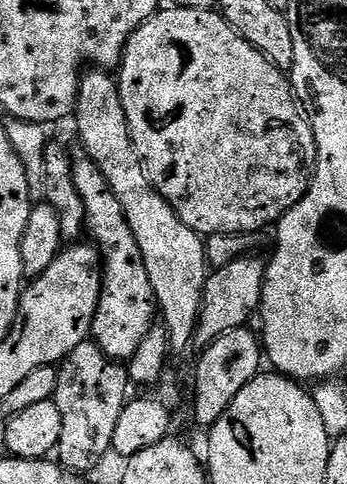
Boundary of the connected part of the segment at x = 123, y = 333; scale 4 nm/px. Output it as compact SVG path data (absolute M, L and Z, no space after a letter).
M83 155L73 160L72 175L74 187L78 187L78 195L82 197L82 207L85 208L87 236L95 245L102 262L100 298L90 337L111 361L127 363L157 320L154 287L150 287L150 275L146 275L146 262L142 260L138 239L134 239L134 231L130 231L130 223L126 223L126 214L122 212L114 191L110 191L106 175L102 175L96 164Z

